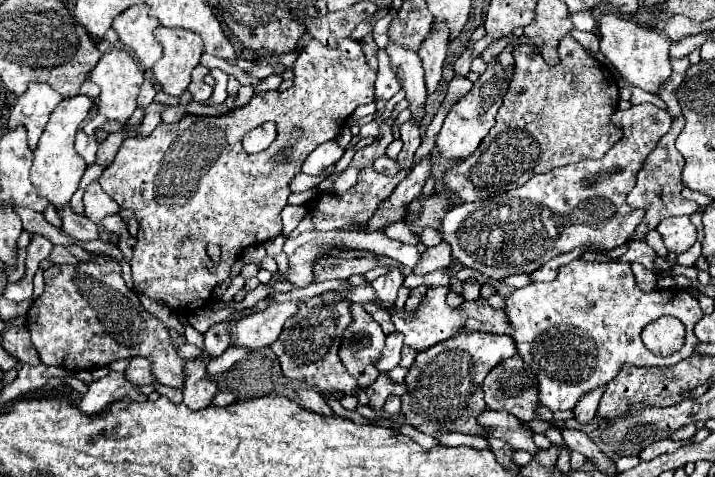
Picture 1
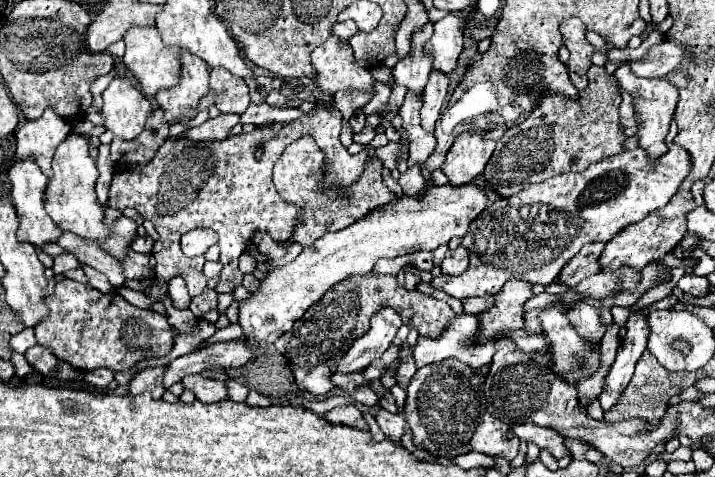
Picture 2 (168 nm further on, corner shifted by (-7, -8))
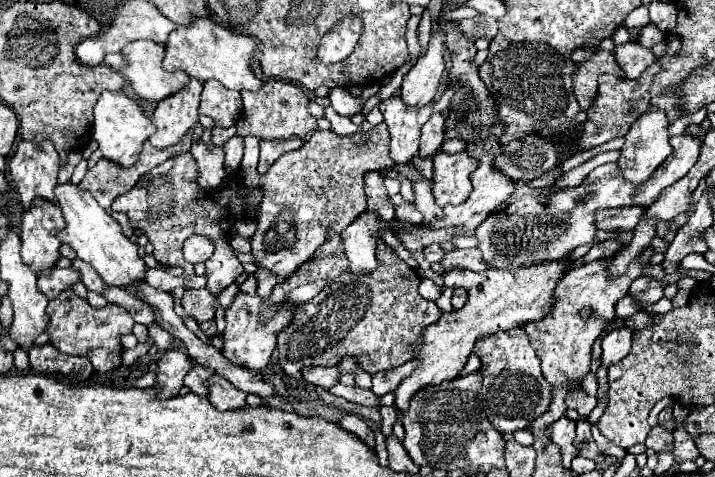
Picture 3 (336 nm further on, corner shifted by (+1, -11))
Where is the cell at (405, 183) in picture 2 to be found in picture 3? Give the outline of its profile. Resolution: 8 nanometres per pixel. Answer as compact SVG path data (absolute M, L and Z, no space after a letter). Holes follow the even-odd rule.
M394 195L394 197L392 197L392 203L394 203L394 207L396 207L396 217L398 217L398 219L410 221L410 223L422 223L422 215L416 211L414 203L402 199L402 195Z

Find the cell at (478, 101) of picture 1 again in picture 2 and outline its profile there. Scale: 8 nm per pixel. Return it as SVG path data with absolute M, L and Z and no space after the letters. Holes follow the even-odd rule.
M484 132L460 134L446 154L444 168L440 168L452 186L470 184L486 166L496 142L484 140Z

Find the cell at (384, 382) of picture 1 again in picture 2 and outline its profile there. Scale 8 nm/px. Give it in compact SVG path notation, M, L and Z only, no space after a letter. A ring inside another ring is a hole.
M380 410L376 420L390 442L394 442L394 444L402 442L402 436L406 432L406 418L402 414L390 414L386 410Z

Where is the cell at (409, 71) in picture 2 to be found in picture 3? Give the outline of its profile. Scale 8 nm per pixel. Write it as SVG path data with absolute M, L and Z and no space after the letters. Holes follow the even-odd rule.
M390 95L388 99L380 101L378 107L384 113L386 125L390 127L392 159L398 165L402 165L418 153L420 127L440 107L434 107L434 105L430 105L430 109L428 109L428 105L426 107L410 107L402 101L400 95Z

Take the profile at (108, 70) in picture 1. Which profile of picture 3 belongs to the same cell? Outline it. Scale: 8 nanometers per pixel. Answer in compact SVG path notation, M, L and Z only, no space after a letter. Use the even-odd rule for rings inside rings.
M102 91L100 99L94 107L94 125L92 125L92 137L98 141L98 147L102 149L104 157L120 163L122 167L130 167L138 161L138 155L142 151L142 143L154 133L152 119L146 117L144 109L130 97L126 97L120 91Z

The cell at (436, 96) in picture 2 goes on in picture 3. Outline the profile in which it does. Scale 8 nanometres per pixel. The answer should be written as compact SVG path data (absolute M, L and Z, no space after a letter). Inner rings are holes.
M432 113L420 133L420 157L436 155L442 147L442 141L444 141L444 117L442 113Z

